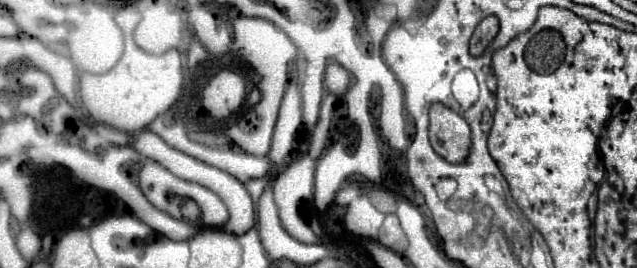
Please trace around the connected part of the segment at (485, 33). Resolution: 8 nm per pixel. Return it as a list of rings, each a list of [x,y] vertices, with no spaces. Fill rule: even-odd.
[[[485,17],[477,25],[477,29],[475,29],[473,37],[471,37],[471,55],[479,57],[485,51],[485,47],[495,39],[497,31],[499,31],[499,21],[495,17]]]

